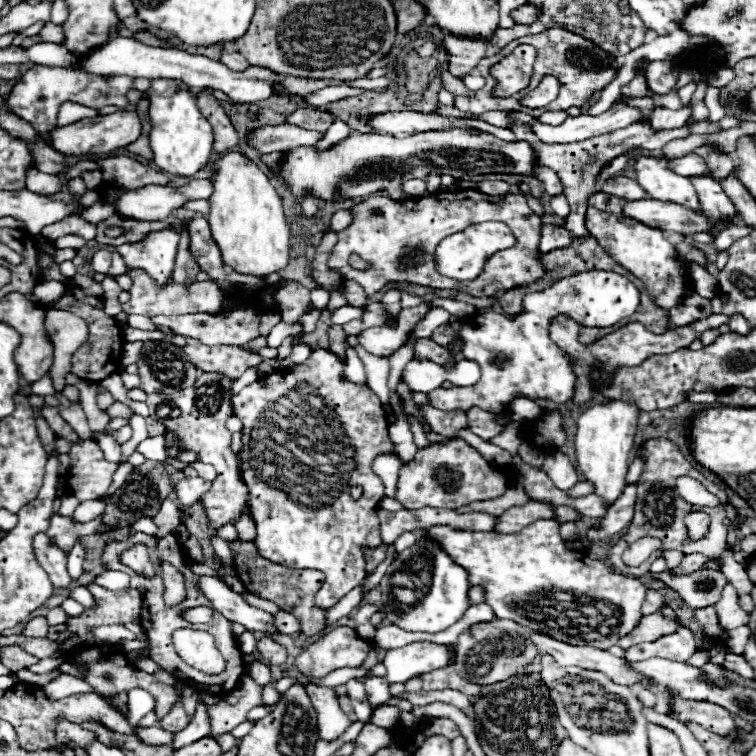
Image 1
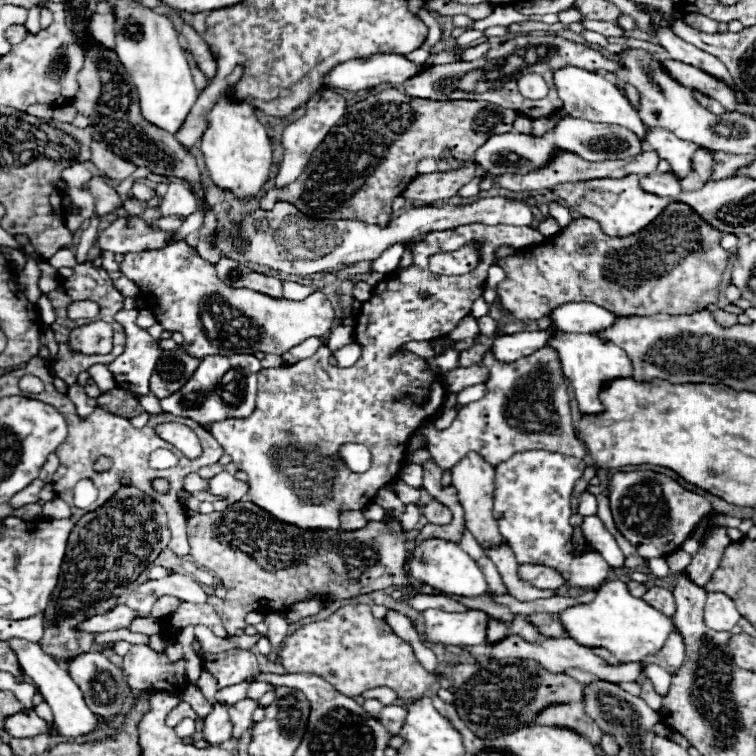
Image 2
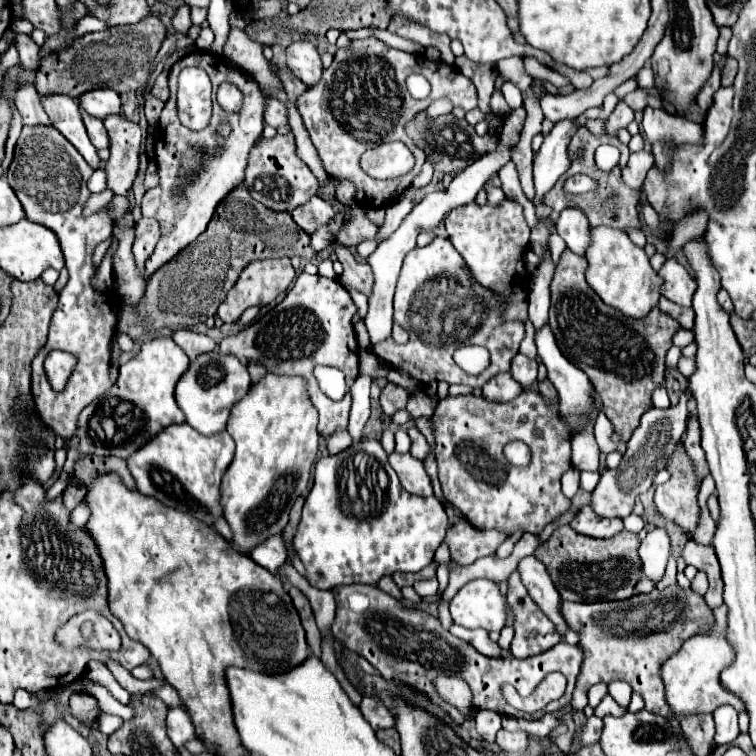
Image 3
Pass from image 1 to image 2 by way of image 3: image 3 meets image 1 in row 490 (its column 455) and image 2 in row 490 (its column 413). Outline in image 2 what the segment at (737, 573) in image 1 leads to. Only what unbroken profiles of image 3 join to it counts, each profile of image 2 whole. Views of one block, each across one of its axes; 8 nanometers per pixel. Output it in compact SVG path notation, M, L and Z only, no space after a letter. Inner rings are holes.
M652 470L614 474L608 484L608 500L616 528L638 548L640 556L646 560L676 552L692 534L696 522L704 514L712 512L712 504L706 498L684 490L672 478Z

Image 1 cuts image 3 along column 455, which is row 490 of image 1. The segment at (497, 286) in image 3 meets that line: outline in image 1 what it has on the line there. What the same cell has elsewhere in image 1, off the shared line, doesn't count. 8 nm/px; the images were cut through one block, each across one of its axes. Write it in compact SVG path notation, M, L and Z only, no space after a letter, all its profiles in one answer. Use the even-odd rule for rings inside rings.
M210 372L210 374L200 374L198 382L186 390L180 390L180 392L170 394L170 396L150 394L146 400L152 418L156 418L164 426L176 430L184 438L186 448L200 454L200 462L208 462L216 468L218 478L212 482L212 488L202 496L202 502L206 506L208 524L214 530L228 524L228 522L236 522L240 518L240 514L244 510L248 510L248 506L246 506L248 490L246 490L246 484L242 482L242 476L240 476L238 458L230 450L230 432L226 428L226 420L232 416L230 388L232 388L232 380L228 380L224 374ZM166 400L174 402L174 406L180 408L178 418L158 418L156 416L156 406L160 402L166 402Z

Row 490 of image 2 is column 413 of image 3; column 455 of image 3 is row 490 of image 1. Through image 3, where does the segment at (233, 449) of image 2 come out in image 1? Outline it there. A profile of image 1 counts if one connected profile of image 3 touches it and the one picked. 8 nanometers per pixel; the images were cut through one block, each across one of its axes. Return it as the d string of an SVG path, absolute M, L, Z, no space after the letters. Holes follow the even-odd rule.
M316 348L310 354L310 358L304 360L302 364L296 364L292 368L280 368L274 374L262 376L256 382L244 386L236 396L232 396L234 416L238 416L240 422L242 422L242 450L238 454L238 460L240 460L242 480L248 484L250 512L252 512L252 518L256 522L256 548L258 548L258 552L264 558L268 558L268 560L272 560L276 564L282 564L282 566L288 566L288 568L302 568L302 570L320 570L324 574L324 584L322 584L322 588L316 594L316 604L322 606L322 608L334 606L342 596L346 596L352 588L356 588L358 584L364 582L364 576L366 576L366 560L362 558L360 546L362 544L366 544L366 546L378 546L378 544L382 544L380 524L378 524L376 510L378 510L378 502L384 498L384 482L382 482L382 478L378 474L372 472L372 462L380 454L396 454L398 456L398 452L396 452L396 448L394 448L394 444L390 440L390 434L386 434L386 414L382 412L384 406L382 406L380 398L366 384L354 384L354 382L350 382L344 376L344 368L346 368L346 360L342 360L340 356L336 356L330 350ZM296 460L304 462L306 468L296 468ZM340 464L346 464L346 468L338 468ZM354 486L360 486L362 488L362 496L358 500L354 500L352 494L350 494L350 490Z

